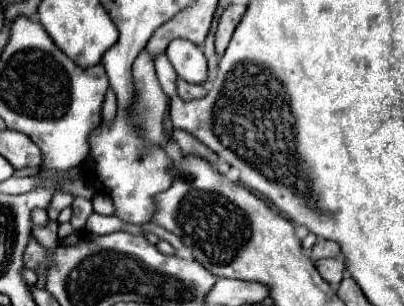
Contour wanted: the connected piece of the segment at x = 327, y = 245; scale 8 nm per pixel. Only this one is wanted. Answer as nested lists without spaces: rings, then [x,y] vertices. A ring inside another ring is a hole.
[[[316,240],[314,248],[312,248],[312,260],[320,260],[320,258],[340,258],[342,260],[342,254],[340,254],[340,246],[332,240]]]

